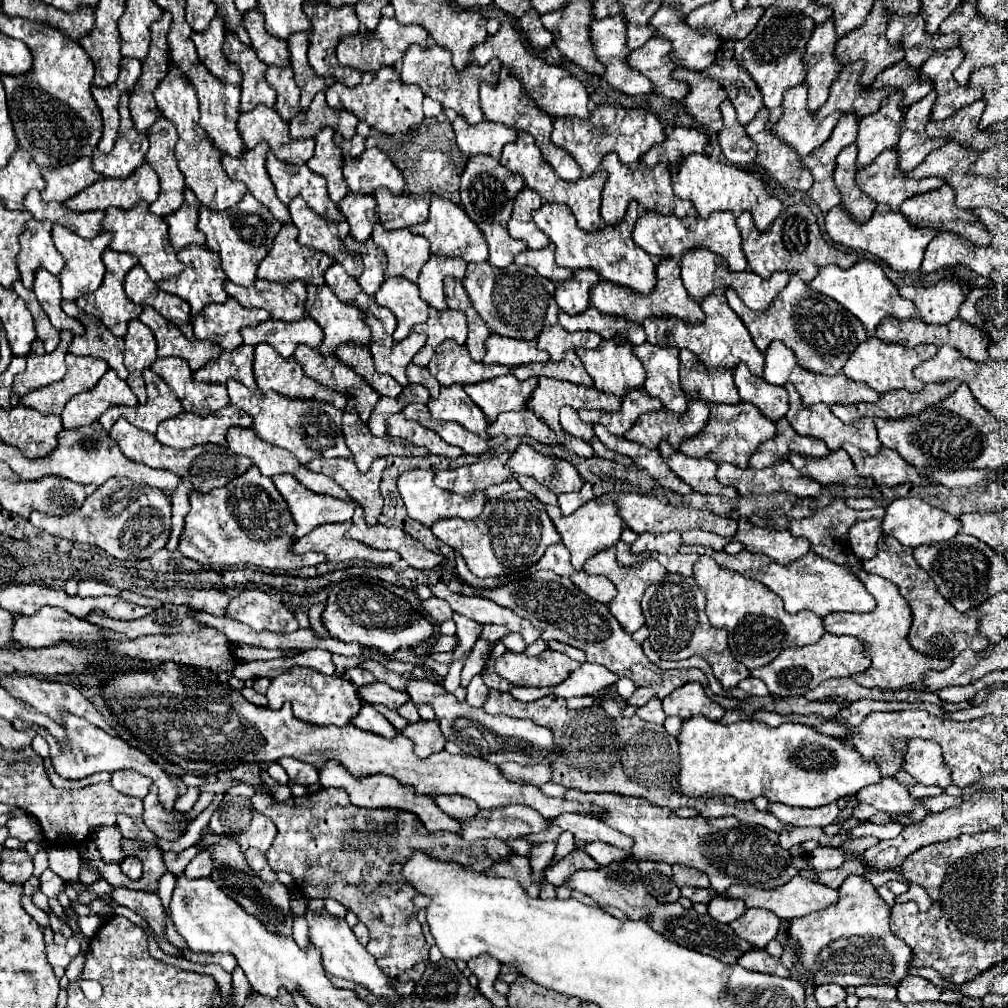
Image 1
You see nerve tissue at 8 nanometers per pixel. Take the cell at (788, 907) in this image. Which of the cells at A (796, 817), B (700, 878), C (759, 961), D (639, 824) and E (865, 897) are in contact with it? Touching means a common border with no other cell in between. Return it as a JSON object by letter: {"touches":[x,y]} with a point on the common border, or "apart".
{"A":"apart","B":"apart","C":"apart","D":{"touches":[761,888]},"E":{"touches":[820,909]}}

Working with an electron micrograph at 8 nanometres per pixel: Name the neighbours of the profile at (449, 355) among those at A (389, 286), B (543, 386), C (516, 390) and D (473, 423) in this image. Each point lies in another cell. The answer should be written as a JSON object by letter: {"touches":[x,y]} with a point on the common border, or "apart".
{"A":"apart","B":"apart","C":{"touches":[486,379]},"D":{"touches":[451,384]}}

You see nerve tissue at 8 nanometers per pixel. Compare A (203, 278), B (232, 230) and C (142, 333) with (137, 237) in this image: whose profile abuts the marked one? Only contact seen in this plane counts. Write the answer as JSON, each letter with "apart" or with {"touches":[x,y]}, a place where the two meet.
{"A":{"touches":[179,272]},"B":"apart","C":"apart"}

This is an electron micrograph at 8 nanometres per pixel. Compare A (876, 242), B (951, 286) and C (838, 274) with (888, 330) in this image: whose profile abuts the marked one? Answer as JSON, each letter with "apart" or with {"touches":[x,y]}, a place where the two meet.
{"A":"apart","B":{"touches":[935,323]},"C":{"touches":[892,316]}}

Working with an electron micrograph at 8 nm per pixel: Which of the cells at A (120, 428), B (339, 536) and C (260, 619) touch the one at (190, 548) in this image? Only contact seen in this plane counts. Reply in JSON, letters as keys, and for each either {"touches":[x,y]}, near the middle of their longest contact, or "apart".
{"A":{"touches":[221,486]},"B":{"touches":[308,552]},"C":"apart"}

